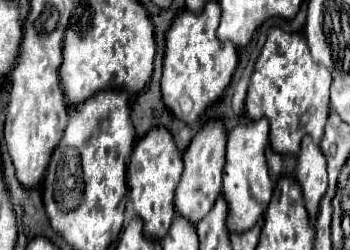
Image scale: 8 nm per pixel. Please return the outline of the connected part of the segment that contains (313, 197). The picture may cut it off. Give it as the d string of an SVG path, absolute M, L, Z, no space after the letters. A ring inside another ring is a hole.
M305 136L301 142L295 178L303 190L305 208L313 220L319 212L319 202L327 190L327 160L323 158L321 148L311 140L311 136Z

